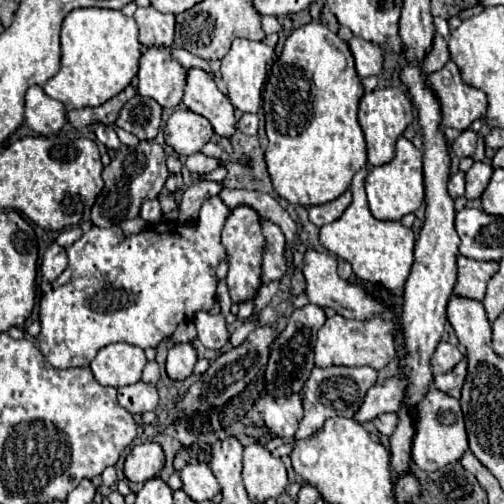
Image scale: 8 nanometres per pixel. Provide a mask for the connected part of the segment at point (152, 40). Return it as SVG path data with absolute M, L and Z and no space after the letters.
M149 6L149 8L137 8L133 18L139 26L141 44L147 44L147 46L173 44L173 36L175 36L175 16L173 14L161 14L153 6Z

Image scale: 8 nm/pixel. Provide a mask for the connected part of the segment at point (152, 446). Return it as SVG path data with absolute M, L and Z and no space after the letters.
M143 442L133 446L125 458L125 476L135 484L143 484L149 478L159 476L165 464L165 454L157 442Z

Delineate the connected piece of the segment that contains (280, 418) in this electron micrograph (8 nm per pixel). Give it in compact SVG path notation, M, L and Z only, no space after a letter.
M297 394L283 398L261 396L257 402L257 410L265 422L265 426L279 438L291 440L295 430L303 418L301 398Z

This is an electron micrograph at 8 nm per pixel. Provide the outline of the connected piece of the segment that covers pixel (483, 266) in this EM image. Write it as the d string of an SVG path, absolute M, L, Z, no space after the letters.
M457 256L459 276L455 284L455 296L461 298L473 298L483 300L485 298L485 286L487 282L497 274L499 264L497 262L479 262L465 256Z

